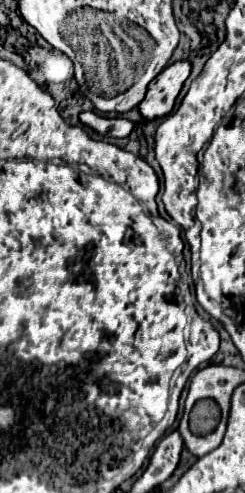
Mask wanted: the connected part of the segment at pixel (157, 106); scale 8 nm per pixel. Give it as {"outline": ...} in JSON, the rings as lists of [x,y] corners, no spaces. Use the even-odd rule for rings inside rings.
{"outline":[[[180,60],[180,62],[174,62],[174,64],[166,66],[150,82],[148,94],[138,106],[140,114],[146,120],[154,120],[154,118],[162,118],[162,116],[170,114],[186,78],[190,76],[190,70],[192,70],[192,66],[186,60]]]}

